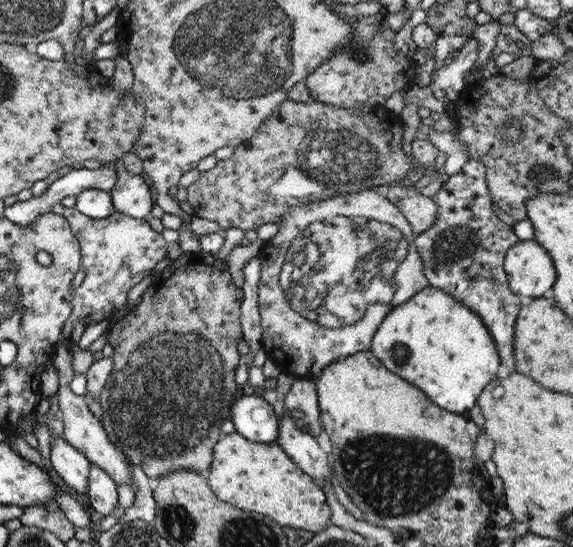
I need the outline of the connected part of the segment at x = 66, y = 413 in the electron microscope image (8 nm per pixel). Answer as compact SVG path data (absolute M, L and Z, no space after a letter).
M57 344L52 358L58 376L57 403L59 413L57 416L63 423L63 439L72 445L89 463L107 473L115 486L128 485L135 492L135 480L128 459L109 443L104 428L84 403L84 397L75 395L68 388L74 374L71 369L72 348Z

